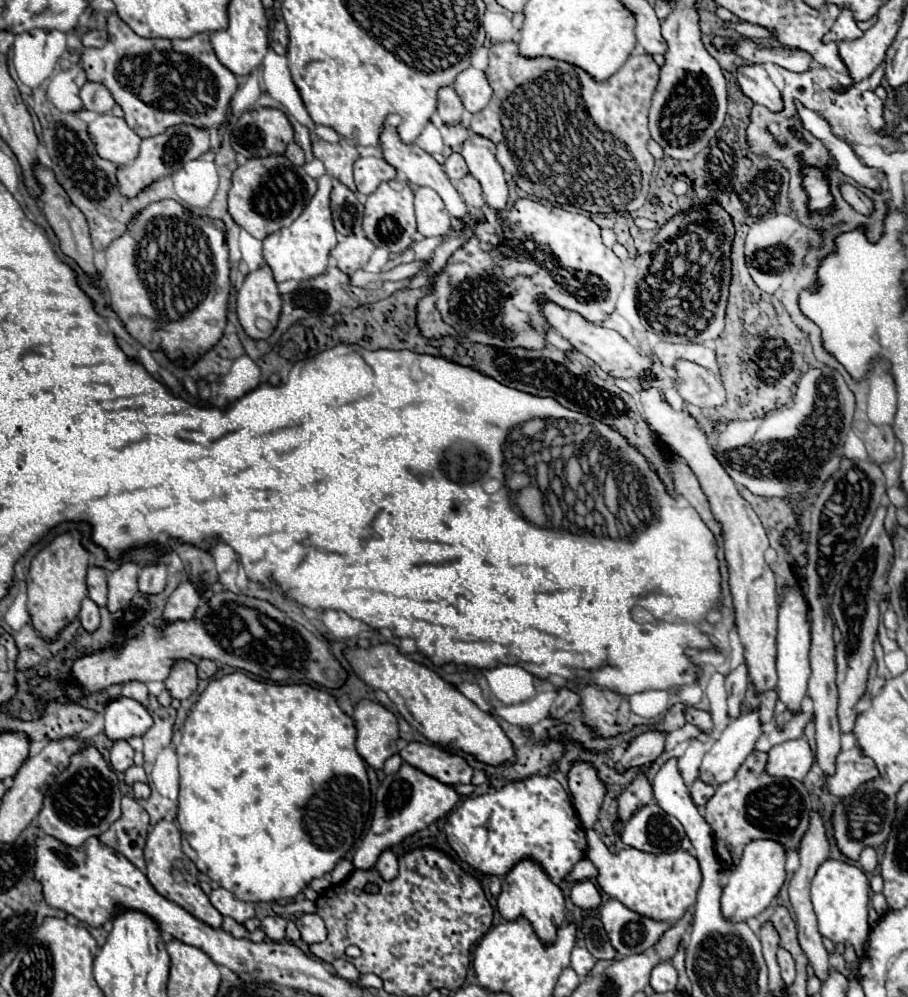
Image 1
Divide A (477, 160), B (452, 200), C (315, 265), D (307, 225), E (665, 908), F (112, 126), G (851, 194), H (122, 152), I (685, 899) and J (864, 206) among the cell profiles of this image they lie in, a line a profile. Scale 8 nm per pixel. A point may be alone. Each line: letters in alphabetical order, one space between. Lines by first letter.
A
B
C D
E I
F H
G J

